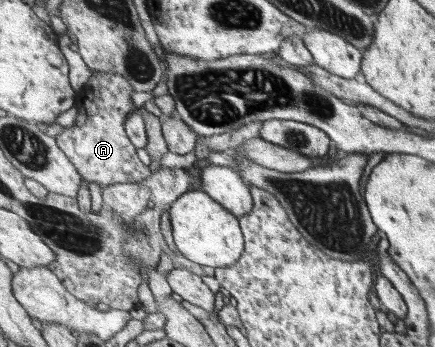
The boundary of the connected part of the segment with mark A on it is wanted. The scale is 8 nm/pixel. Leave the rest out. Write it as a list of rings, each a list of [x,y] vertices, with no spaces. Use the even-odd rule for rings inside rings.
[[[93,71],[87,85],[80,91],[77,105],[81,111],[77,122],[72,127],[56,127],[53,131],[58,147],[72,160],[81,176],[89,182],[95,182],[103,189],[106,186],[125,183],[141,183],[152,175],[150,167],[144,165],[138,157],[137,147],[128,137],[125,123],[130,112],[136,110],[132,103],[132,91],[134,86],[119,73],[108,73],[107,71]]]

